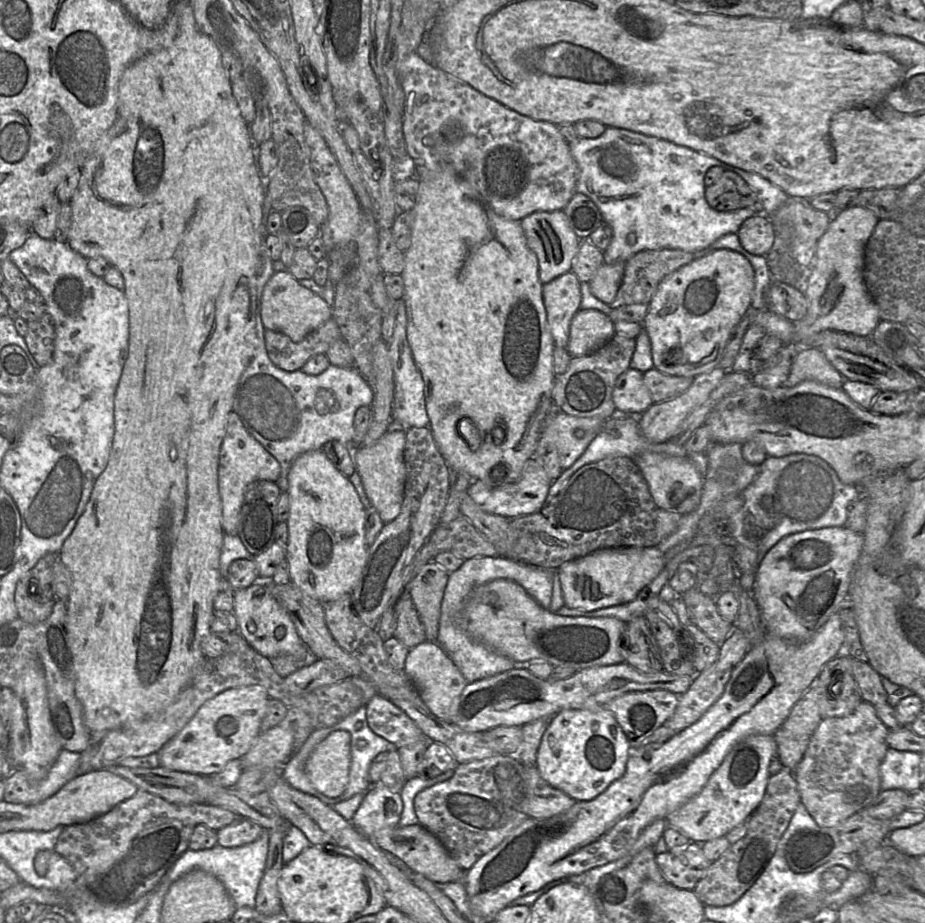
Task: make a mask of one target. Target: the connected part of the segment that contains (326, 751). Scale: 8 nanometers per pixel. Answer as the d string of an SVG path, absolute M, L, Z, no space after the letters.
M333 731L314 748L306 762L309 781L327 797L340 796L347 786L351 763L350 740L348 731Z

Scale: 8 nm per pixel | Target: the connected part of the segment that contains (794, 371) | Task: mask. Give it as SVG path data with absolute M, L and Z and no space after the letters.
M817 347L799 348L783 386L794 387L805 380L814 380L834 388L842 388L844 383L844 377Z

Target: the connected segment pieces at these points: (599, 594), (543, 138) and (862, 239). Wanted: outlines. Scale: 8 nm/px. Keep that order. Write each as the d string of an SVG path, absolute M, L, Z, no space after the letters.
M610 547L563 563L558 569L565 605L593 611L633 600L663 569L665 555L654 547Z
M412 52L405 55L404 58L399 58L395 66L395 71L404 92L403 134L407 154L413 159L416 166L416 176L414 177L419 177L420 171L452 168L458 176L470 183L481 194L496 214L515 221L520 221L536 211L563 210L575 192L577 192L578 166L569 148L569 143L560 133L557 125L547 121L532 119L505 107L464 81L438 69L432 63L424 60L417 52Z
M858 205L832 214L826 231L818 241L815 260L806 272L802 285L802 291L808 301L807 314L800 321L792 321L795 324L797 347L800 341L807 341L812 335L826 329L871 336L881 321L879 308L864 282L865 247L877 222L878 217L873 212Z

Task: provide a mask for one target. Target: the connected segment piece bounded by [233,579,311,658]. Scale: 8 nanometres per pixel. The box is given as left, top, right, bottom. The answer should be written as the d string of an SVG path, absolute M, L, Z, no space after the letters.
M272 579L257 580L251 586L235 591L233 612L238 622L238 632L256 651L267 658L285 654L305 657L311 651L299 636L287 611L272 595L271 582Z

